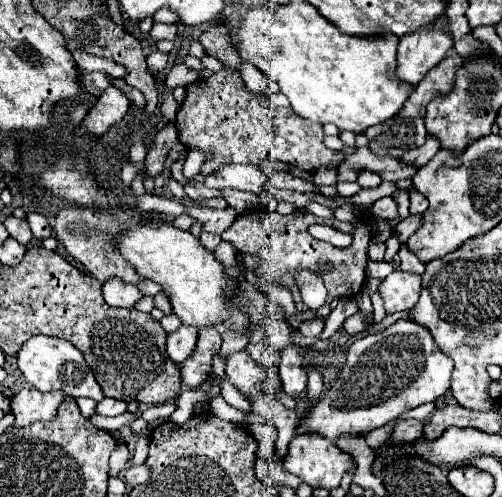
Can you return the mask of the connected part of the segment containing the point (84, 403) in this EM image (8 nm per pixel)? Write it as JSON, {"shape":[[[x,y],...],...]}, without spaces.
{"shape":[[[78,398],[76,399],[79,409],[85,418],[91,418],[97,415],[95,407],[97,402],[89,398]]]}

